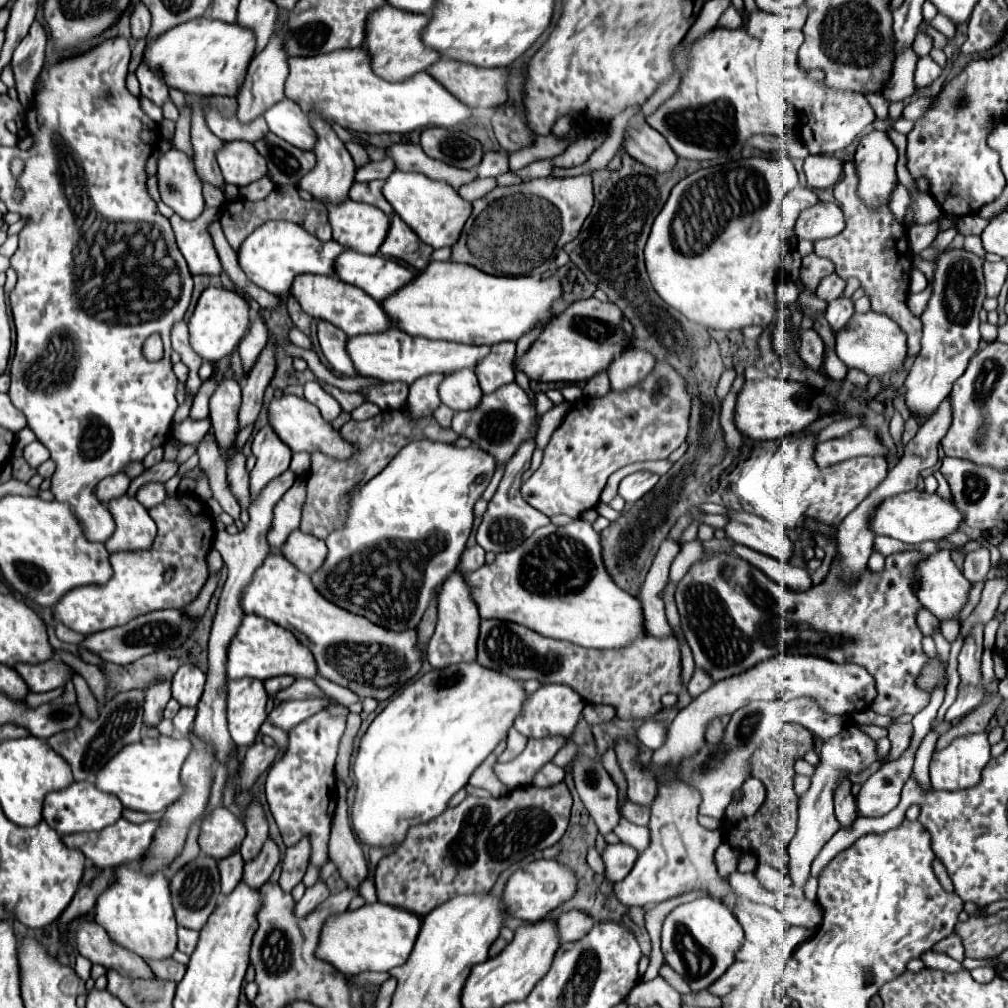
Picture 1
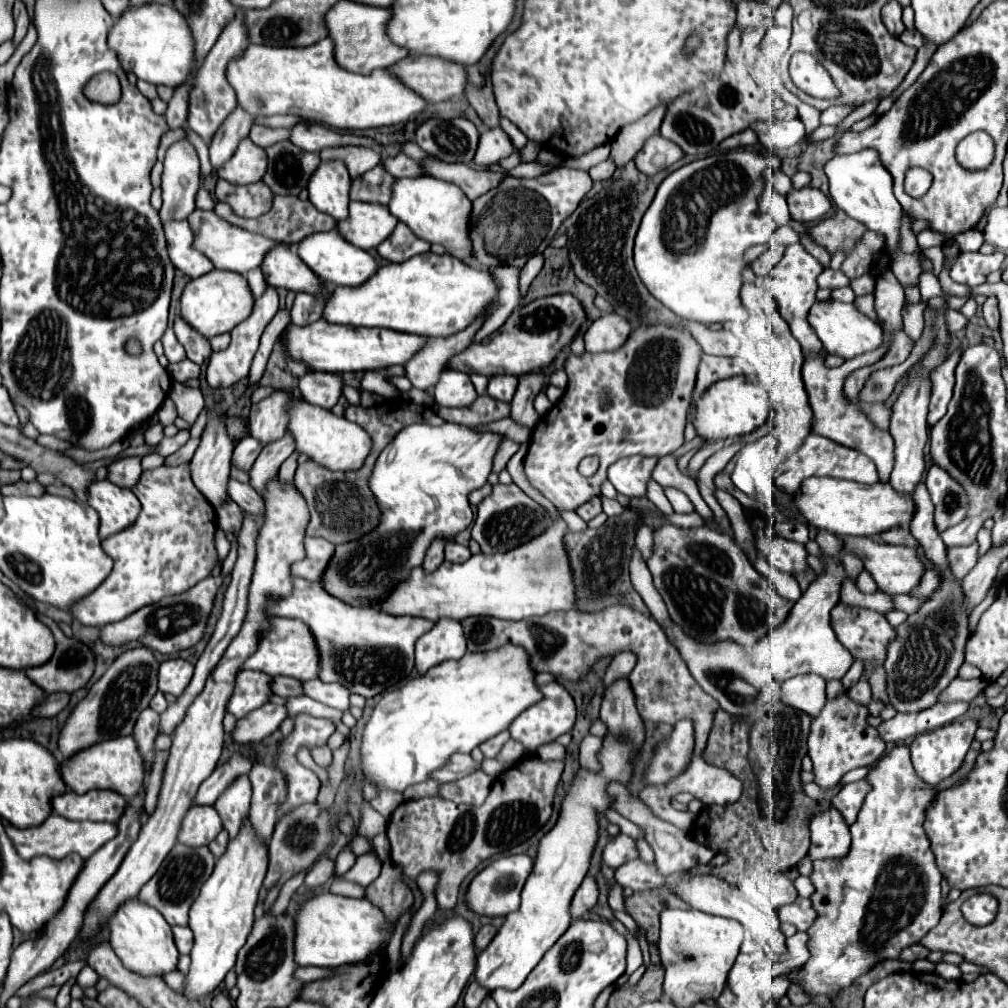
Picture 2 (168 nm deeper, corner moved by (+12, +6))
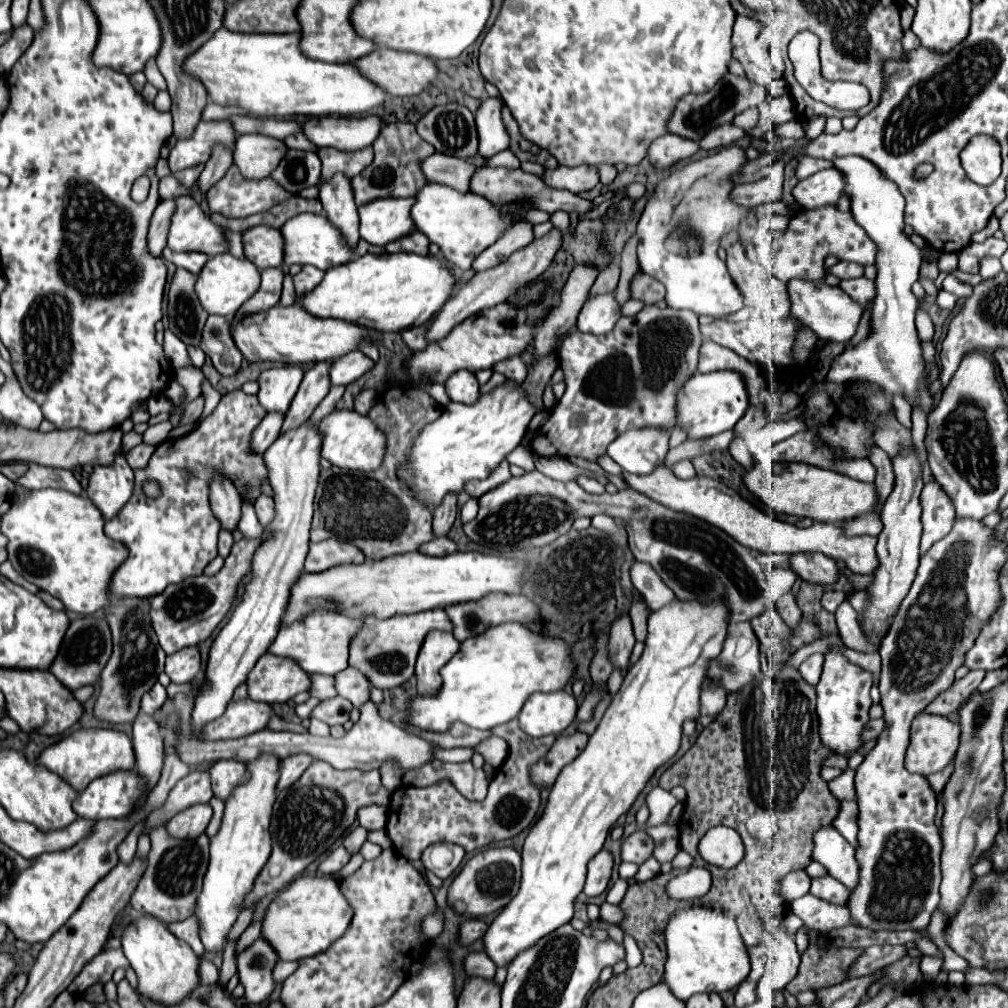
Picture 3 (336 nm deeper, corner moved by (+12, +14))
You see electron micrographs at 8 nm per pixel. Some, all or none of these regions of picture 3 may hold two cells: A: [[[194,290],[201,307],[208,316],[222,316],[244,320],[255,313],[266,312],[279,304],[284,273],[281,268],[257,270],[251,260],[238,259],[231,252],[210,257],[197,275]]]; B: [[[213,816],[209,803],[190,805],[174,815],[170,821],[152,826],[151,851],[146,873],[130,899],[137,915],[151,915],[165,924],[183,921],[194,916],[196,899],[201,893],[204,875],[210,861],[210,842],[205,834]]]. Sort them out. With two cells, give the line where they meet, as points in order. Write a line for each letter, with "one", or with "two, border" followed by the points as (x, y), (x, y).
A: two, border (260, 271), (258, 288), (236, 311), (235, 317)
B: two, border (167, 822), (165, 825), (166, 830), (177, 838), (191, 839), (201, 833), (204, 834)

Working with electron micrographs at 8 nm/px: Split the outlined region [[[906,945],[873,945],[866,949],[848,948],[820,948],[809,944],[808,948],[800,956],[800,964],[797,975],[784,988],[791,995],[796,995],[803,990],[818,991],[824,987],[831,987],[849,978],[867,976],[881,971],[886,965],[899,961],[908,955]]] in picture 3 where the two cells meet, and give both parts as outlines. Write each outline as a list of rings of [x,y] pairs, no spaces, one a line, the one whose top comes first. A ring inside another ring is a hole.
[[[809,944],[800,956],[797,975],[784,988],[791,995],[803,990],[818,991],[850,978],[849,970],[864,949],[820,948]]]
[[[873,945],[864,949],[861,957],[855,960],[849,973],[850,978],[867,976],[881,971],[886,965],[899,961],[908,955],[906,945]]]

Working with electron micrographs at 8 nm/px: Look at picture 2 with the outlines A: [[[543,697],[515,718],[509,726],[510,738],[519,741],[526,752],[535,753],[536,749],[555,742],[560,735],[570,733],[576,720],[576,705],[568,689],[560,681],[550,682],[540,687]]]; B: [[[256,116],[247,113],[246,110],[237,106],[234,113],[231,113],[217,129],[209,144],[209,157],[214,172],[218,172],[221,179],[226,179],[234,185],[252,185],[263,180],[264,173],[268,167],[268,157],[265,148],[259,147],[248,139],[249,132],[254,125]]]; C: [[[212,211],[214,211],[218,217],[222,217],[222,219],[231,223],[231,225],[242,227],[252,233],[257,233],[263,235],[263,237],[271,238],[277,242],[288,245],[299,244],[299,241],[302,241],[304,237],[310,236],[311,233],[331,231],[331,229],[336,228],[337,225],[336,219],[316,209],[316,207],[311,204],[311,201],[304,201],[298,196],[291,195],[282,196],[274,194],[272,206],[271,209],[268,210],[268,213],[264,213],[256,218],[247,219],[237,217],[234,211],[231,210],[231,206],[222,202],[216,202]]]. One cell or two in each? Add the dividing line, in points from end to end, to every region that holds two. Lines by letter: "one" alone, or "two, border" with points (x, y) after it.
A: one
B: two, border (247, 138), (243, 138), (238, 143), (234, 153), (218, 172)
C: one

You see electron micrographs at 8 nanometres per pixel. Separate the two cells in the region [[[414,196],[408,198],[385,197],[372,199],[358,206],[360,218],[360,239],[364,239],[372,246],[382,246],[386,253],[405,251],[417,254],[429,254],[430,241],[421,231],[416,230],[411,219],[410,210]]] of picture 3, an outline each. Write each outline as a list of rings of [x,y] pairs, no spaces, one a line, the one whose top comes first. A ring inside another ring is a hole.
[[[414,196],[408,198],[385,197],[372,199],[358,206],[360,239],[372,246],[387,245],[396,238],[416,230],[410,210]]]
[[[410,230],[404,237],[396,238],[396,241],[390,241],[384,245],[386,253],[397,253],[405,251],[417,254],[429,254],[430,241],[426,235],[418,230]]]

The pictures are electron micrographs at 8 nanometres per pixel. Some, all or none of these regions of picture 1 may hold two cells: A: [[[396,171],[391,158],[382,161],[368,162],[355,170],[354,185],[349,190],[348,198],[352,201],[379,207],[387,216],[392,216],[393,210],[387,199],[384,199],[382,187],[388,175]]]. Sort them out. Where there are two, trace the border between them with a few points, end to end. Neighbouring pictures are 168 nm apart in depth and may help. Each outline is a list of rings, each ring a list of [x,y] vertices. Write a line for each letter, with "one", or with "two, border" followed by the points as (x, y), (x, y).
A: two, border (383, 180), (374, 179), (367, 182), (354, 183)

